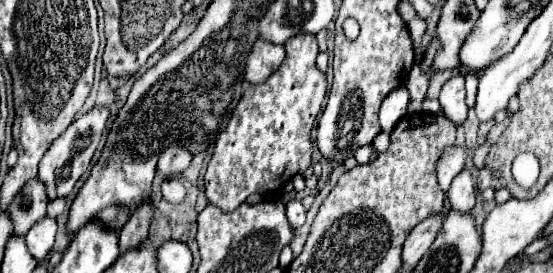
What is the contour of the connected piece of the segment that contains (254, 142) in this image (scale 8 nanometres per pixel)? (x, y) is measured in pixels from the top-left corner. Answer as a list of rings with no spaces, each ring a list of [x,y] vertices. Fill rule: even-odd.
[[[300,32],[286,44],[286,60],[266,82],[250,86],[228,128],[218,136],[204,176],[206,198],[224,212],[238,208],[254,192],[276,192],[312,164],[312,126],[326,94],[326,74],[316,68],[316,36]]]

